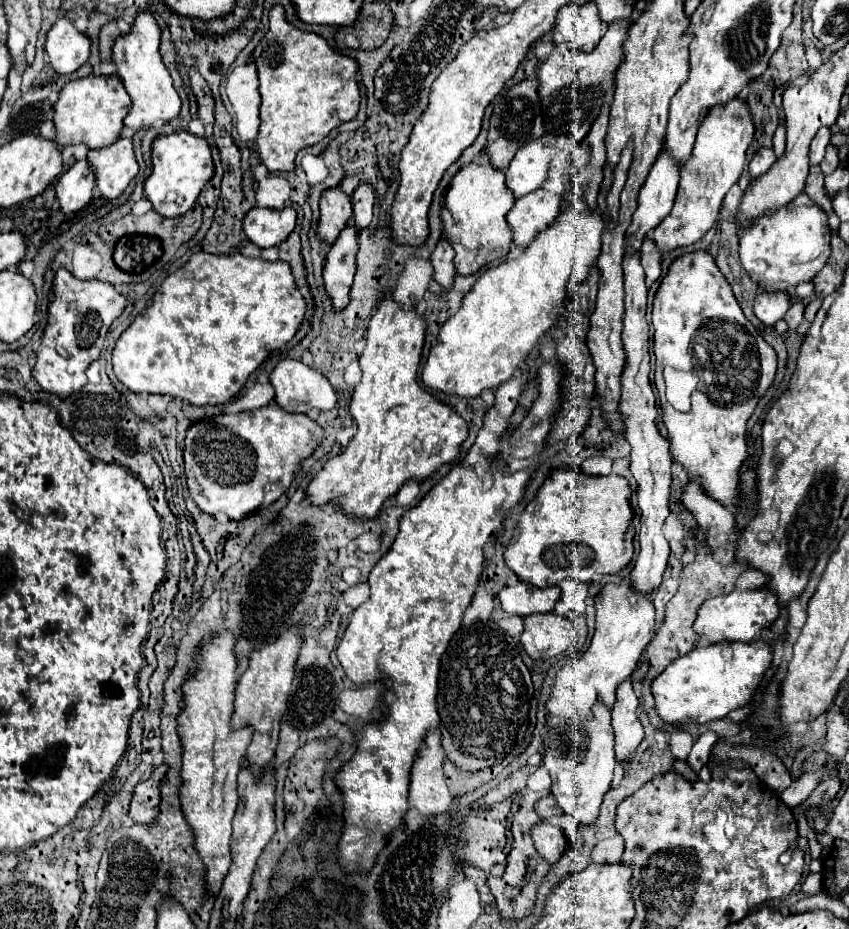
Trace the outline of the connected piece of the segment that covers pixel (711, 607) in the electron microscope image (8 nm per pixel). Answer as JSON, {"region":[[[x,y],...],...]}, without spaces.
{"region":[[[768,588],[734,590],[728,596],[706,600],[700,606],[692,628],[700,638],[706,638],[710,644],[718,644],[718,642],[750,642],[750,640],[760,638],[764,634],[764,630],[778,616],[780,616],[778,598]]]}

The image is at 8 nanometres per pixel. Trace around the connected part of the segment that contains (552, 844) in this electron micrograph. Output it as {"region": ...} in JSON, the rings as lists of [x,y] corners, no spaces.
{"region":[[[540,820],[538,824],[534,824],[534,828],[530,830],[532,834],[532,840],[534,840],[534,846],[536,850],[552,864],[556,862],[564,848],[566,848],[566,838],[562,834],[562,828],[546,822],[546,820]]]}

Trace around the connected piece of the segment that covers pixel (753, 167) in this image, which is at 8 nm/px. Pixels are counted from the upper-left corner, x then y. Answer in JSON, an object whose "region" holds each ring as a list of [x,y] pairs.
{"region":[[[760,148],[760,150],[752,156],[752,160],[750,160],[750,164],[748,164],[748,172],[750,172],[752,180],[756,180],[756,178],[762,176],[764,172],[768,172],[774,162],[776,162],[776,156],[774,156],[772,148]]]}

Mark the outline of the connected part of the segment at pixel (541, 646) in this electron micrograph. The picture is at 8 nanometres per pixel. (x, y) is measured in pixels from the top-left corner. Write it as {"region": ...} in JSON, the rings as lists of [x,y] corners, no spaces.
{"region":[[[534,614],[524,618],[520,642],[532,660],[552,658],[564,652],[576,640],[576,628],[570,618],[550,614]]]}

